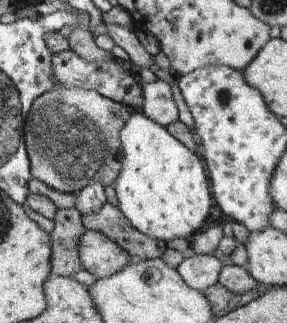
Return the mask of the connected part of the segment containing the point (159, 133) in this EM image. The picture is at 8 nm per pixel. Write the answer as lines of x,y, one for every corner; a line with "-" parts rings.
134,110
127,124
121,128
120,152
123,154
121,172
115,180
115,192
119,208
129,219
129,222
143,234
151,238
168,242
175,238
190,240
191,236
198,232
203,221
209,215
212,206
211,191
207,174
201,160
194,151
189,150
182,142
179,142
166,127
153,122
152,118
141,110

